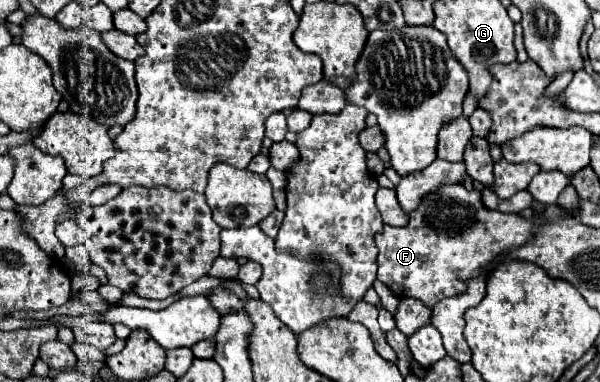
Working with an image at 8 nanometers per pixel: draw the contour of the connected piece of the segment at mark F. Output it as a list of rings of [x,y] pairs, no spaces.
[[[454,184],[442,188],[438,194],[428,196],[414,212],[408,214],[410,222],[404,228],[384,226],[384,232],[376,236],[378,254],[378,280],[382,280],[398,298],[410,296],[422,300],[426,306],[434,306],[438,300],[462,294],[466,290],[466,280],[484,272],[484,268],[504,250],[520,248],[532,230],[532,222],[520,218],[518,214],[502,214],[484,208],[480,192],[468,192],[464,186]]]

